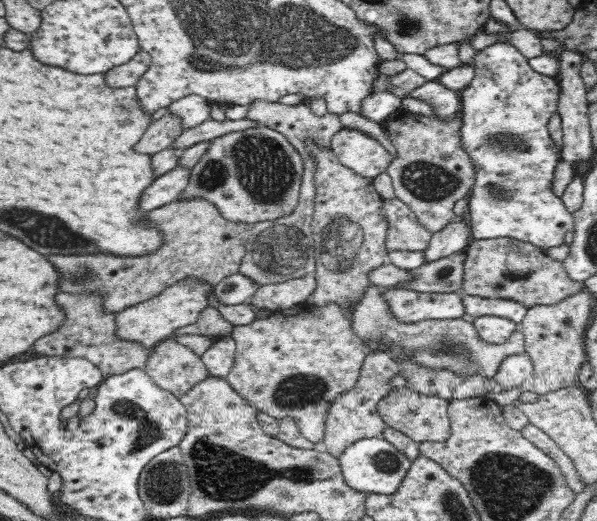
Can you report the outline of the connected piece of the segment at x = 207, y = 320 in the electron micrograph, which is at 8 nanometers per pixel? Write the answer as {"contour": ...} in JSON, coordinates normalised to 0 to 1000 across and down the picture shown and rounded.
{"contour":[[[345,587],[332,603],[332,612],[312,628],[298,628],[290,635],[288,647],[305,647],[305,643],[328,645],[385,645],[392,622],[357,589]]]}

